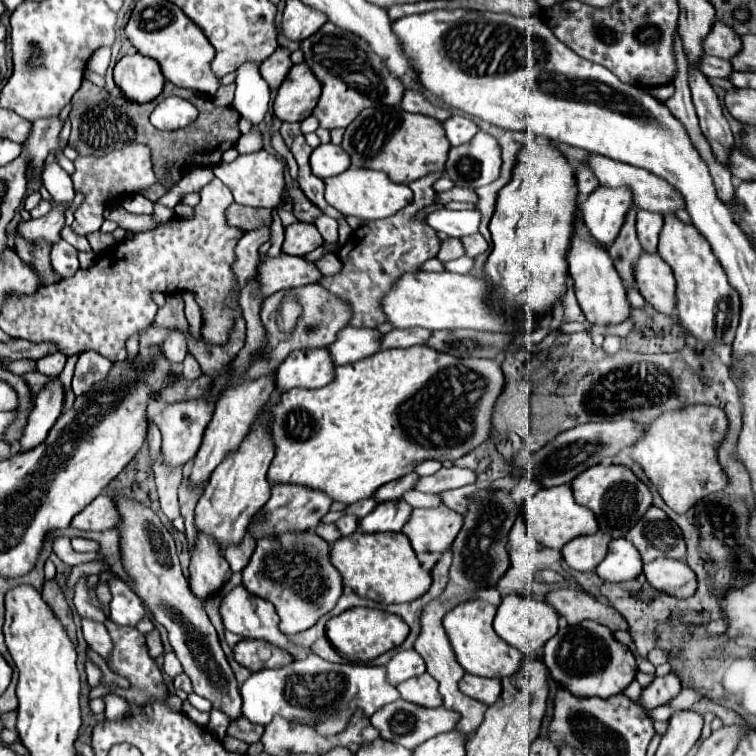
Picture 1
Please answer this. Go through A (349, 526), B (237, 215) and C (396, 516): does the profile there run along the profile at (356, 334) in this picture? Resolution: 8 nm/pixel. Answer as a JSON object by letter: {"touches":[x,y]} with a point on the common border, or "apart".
{"A":"apart","B":"apart","C":"apart"}

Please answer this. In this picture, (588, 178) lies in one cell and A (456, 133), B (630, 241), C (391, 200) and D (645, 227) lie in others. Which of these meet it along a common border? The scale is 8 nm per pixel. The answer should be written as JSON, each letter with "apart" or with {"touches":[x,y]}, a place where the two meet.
{"A":"apart","B":"apart","C":"apart","D":"apart"}

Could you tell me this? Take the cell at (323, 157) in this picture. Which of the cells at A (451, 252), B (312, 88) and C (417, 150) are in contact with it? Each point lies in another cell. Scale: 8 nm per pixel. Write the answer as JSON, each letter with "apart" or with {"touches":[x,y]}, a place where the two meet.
{"A":"apart","B":"apart","C":{"touches":[347,152]}}

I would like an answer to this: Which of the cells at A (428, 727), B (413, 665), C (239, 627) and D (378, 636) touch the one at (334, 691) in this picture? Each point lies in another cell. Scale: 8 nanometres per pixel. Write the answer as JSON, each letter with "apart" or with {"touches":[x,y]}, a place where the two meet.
{"A":{"touches":[384,705]},"B":{"touches":[388,678]},"C":{"touches":[302,658]},"D":{"touches":[357,662]}}

